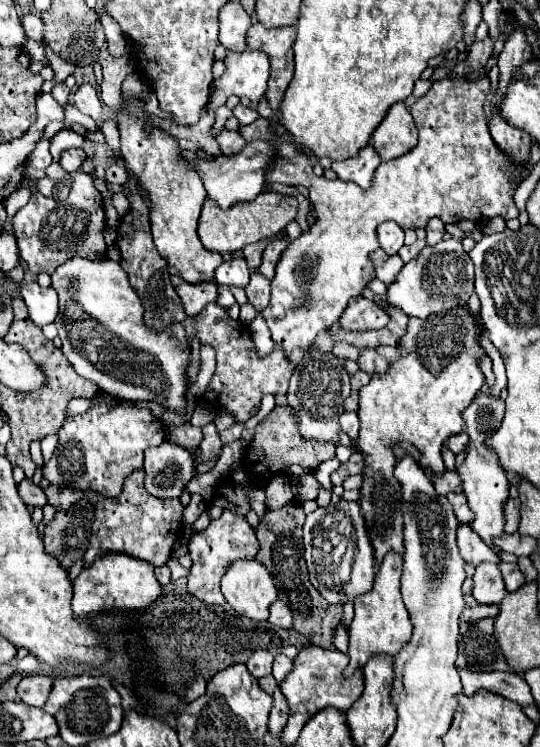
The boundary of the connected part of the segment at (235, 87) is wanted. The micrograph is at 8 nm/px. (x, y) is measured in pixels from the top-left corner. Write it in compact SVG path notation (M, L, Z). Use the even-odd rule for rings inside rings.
M258 50L244 52L228 52L224 58L226 72L222 78L212 82L212 94L208 108L216 110L226 102L228 96L246 98L248 102L260 102L268 88L270 64L268 56Z

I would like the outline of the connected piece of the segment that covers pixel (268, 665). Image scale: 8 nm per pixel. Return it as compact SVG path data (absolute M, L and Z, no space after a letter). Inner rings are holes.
M256 650L250 656L250 660L246 662L246 666L248 666L250 674L254 674L256 678L262 678L272 672L272 660L274 660L274 656L268 650Z

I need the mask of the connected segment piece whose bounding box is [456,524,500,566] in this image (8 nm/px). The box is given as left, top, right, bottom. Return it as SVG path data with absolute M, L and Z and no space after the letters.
M460 524L458 526L458 550L460 556L470 562L470 564L480 564L480 562L498 562L500 558L480 540L480 536L470 528L470 524Z

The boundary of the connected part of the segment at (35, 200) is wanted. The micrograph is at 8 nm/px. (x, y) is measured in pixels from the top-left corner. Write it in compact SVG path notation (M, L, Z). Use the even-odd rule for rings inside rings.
M58 162L46 168L46 176L56 182L70 178L72 186L64 202L56 196L46 198L42 194L32 194L28 204L20 208L16 216L12 218L12 228L18 236L20 258L26 262L28 270L34 274L38 272L52 274L56 266L72 258L92 258L92 260L104 258L106 256L106 242L104 242L104 228L106 228L104 220L106 218L104 218L102 194L94 186L94 176L86 174L84 170L76 170L68 174L58 166ZM54 212L56 212L56 218L54 218L56 222L52 222L50 218Z

